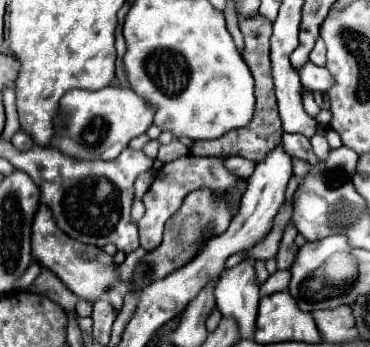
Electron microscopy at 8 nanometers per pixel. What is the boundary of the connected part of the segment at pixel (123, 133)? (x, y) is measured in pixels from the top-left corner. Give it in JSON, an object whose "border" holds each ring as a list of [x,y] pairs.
{"border":[[[105,86],[97,92],[89,90],[69,90],[61,98],[61,112],[67,114],[63,128],[57,124],[57,136],[51,146],[71,154],[73,158],[105,158],[115,160],[115,156],[139,134],[145,134],[153,124],[155,106],[149,100],[143,100],[133,88],[125,86]]]}

